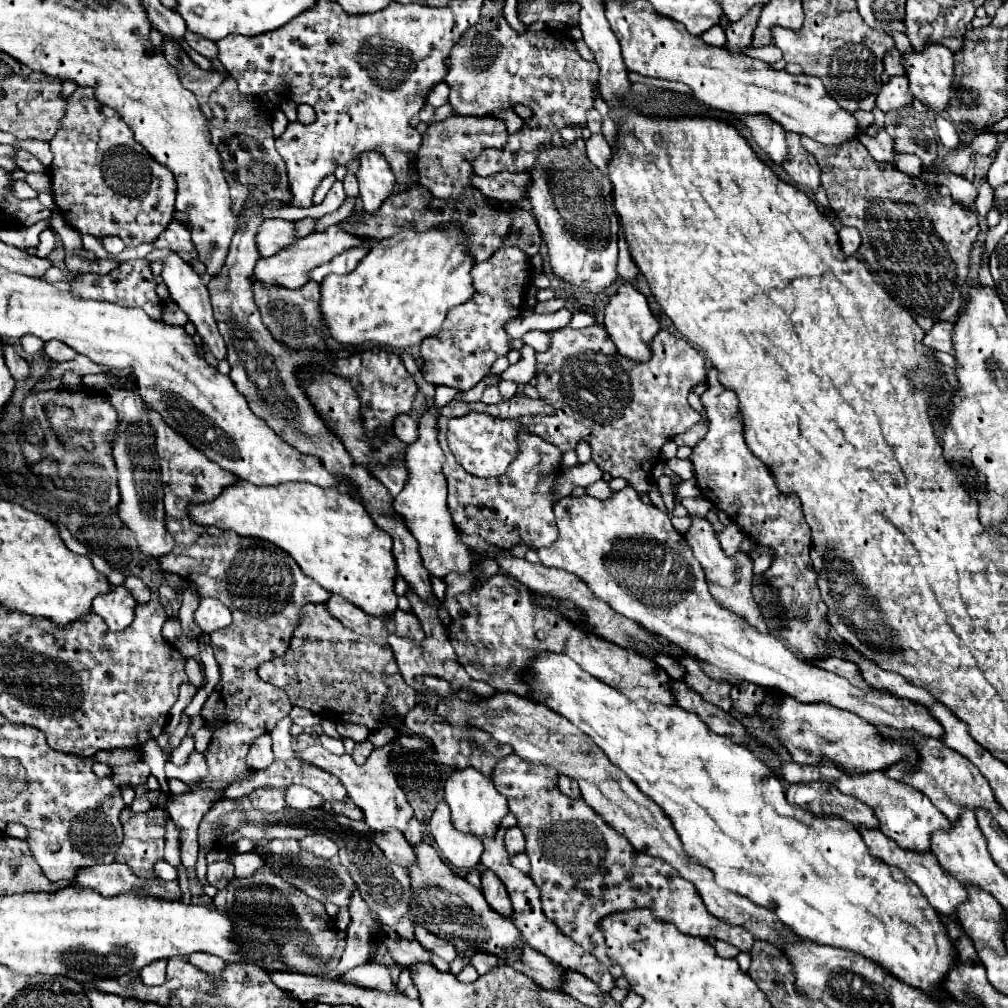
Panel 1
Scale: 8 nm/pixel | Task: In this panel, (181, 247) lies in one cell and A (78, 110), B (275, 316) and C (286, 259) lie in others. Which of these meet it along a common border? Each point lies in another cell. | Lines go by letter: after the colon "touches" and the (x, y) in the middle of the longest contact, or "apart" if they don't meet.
A: touches (163, 230)
B: apart
C: apart

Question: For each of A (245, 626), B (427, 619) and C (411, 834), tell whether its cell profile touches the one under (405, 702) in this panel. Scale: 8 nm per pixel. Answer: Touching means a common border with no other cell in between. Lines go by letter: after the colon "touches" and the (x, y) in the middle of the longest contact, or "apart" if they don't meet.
A: touches (284, 655)
B: touches (401, 674)
C: apart

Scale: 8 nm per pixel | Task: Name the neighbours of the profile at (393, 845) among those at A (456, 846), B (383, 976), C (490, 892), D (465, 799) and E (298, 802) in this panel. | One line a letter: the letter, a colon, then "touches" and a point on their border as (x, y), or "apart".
A: apart
B: apart
C: apart
D: apart
E: apart

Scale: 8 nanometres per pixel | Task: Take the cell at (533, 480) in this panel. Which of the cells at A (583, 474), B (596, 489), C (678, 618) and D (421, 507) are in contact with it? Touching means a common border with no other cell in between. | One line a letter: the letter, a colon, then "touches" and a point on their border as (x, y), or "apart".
A: touches (553, 484)
B: apart
C: touches (556, 528)
D: touches (446, 485)

